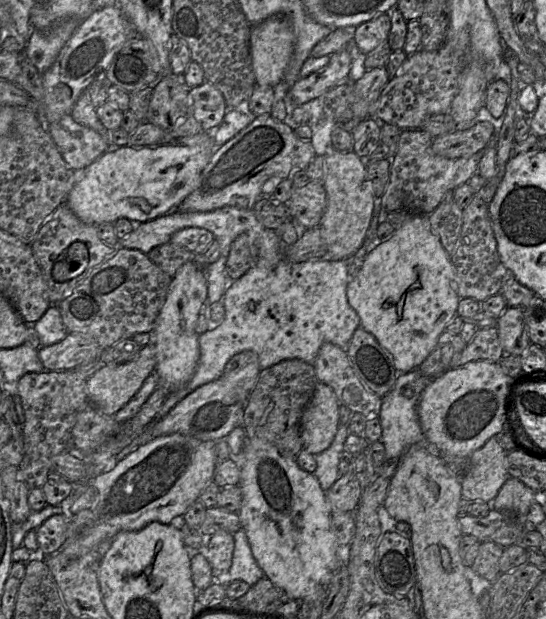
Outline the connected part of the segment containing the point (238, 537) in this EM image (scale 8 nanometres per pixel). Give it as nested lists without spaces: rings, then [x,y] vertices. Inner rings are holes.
[[[243,529],[233,533],[234,550],[230,569],[223,579],[223,584],[241,580],[250,586],[256,584],[265,575],[257,564],[249,545],[247,535]]]

